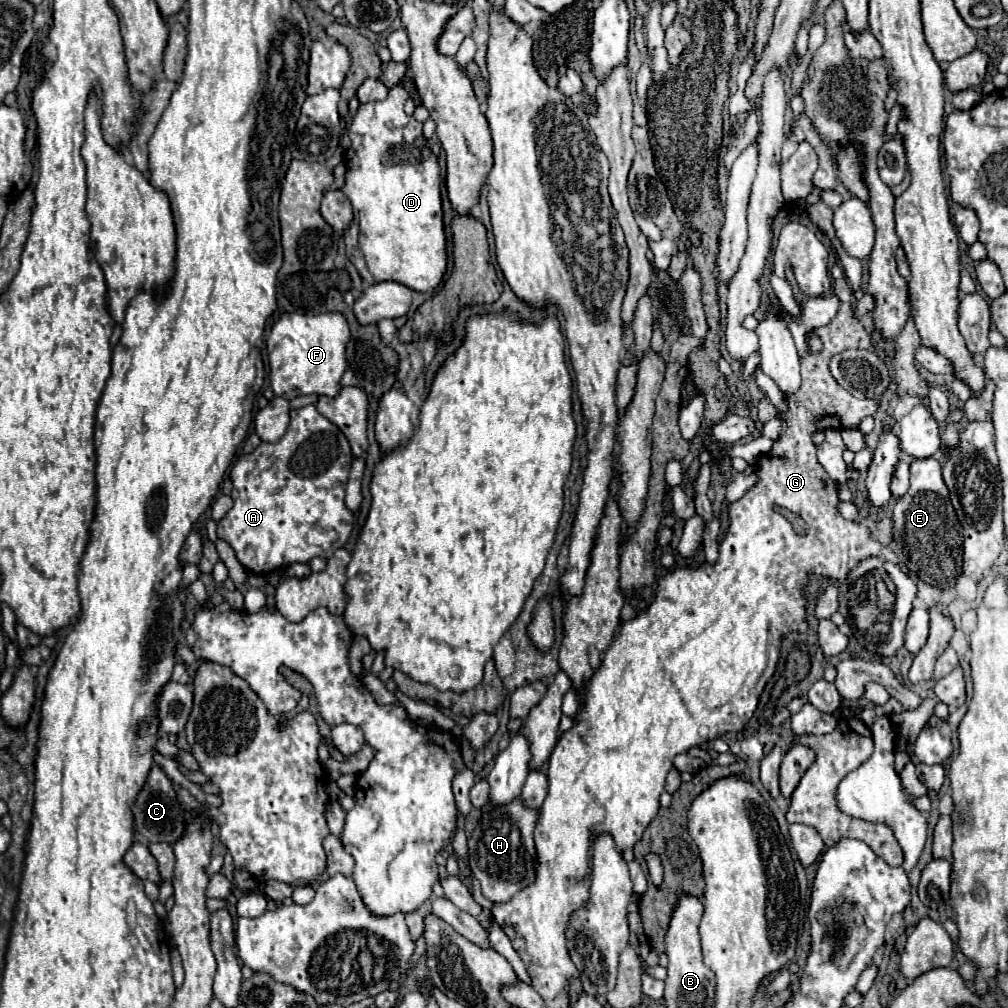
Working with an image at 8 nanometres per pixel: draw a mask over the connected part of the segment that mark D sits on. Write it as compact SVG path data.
M396 85L384 101L362 103L352 119L352 145L346 151L346 183L342 191L354 209L354 227L344 233L344 241L350 261L364 281L398 281L416 291L432 291L442 281L448 263L440 199L442 177L438 159L432 155L426 137L422 135L422 123L404 113L404 103L408 99L408 91L402 85Z

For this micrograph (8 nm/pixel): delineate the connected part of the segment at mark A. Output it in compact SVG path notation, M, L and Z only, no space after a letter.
M314 405L294 409L284 437L274 443L260 443L252 455L240 455L230 469L234 507L220 519L218 537L228 541L236 551L238 561L250 573L270 573L290 563L308 563L314 557L332 557L336 549L344 547L352 533L354 515L344 505L344 485L348 479L352 453L342 431L318 413Z

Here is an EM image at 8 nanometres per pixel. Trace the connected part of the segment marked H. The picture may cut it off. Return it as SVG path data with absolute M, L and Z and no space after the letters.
M516 797L512 803L492 807L478 819L468 839L470 869L480 881L484 897L488 897L492 903L508 903L512 895L536 879L536 819L540 819L540 809L528 807L520 797Z

